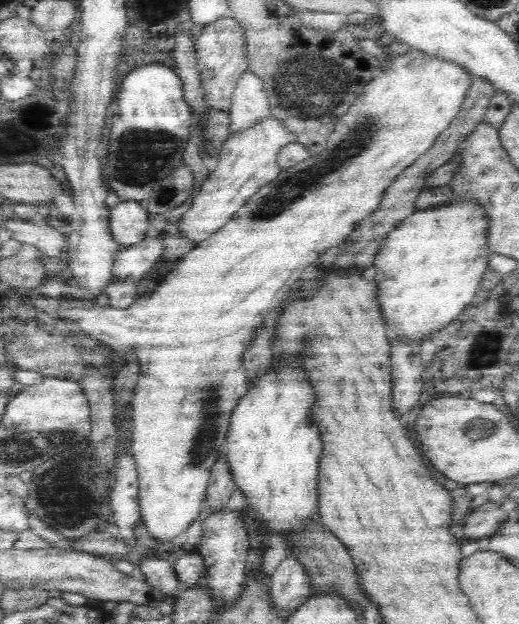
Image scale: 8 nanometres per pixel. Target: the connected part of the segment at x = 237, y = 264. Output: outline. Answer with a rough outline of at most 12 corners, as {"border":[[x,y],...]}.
{"border":[[384,60],[280,170],[129,308],[21,299],[117,353],[139,512],[203,511],[243,354],[373,215],[472,75]]}

